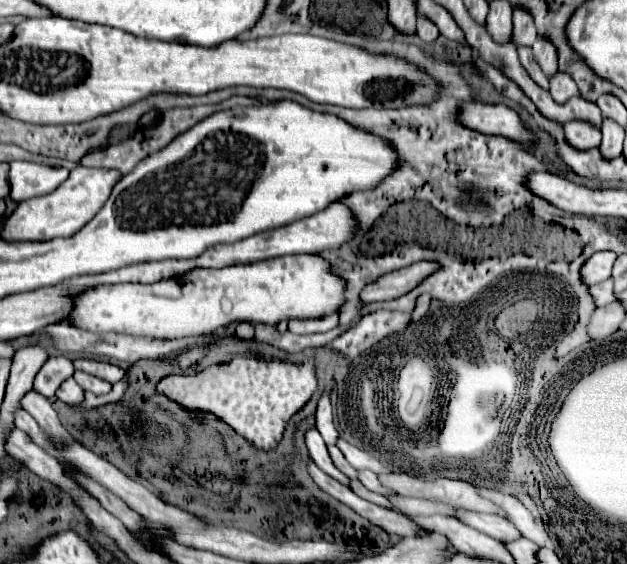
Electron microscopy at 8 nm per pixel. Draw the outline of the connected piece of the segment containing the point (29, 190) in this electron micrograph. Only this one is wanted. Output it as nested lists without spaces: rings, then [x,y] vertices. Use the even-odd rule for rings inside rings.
[[[12,161],[8,183],[10,183],[10,199],[14,203],[48,195],[52,193],[60,183],[66,181],[68,169],[64,167],[48,167],[40,163],[30,161]]]

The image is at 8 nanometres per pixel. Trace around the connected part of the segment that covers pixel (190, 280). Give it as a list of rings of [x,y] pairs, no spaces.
[[[288,255],[276,257],[274,261],[260,261],[256,265],[234,265],[230,269],[194,269],[182,277],[174,277],[168,281],[158,281],[156,285],[102,285],[92,293],[84,293],[80,305],[70,315],[74,325],[80,325],[94,333],[116,331],[116,333],[132,333],[160,339],[174,339],[186,335],[202,335],[210,333],[226,323],[240,321],[258,321],[258,323],[280,323],[284,319],[316,319],[330,315],[340,309],[344,303],[346,281],[328,273],[328,265],[320,261],[318,255]]]

